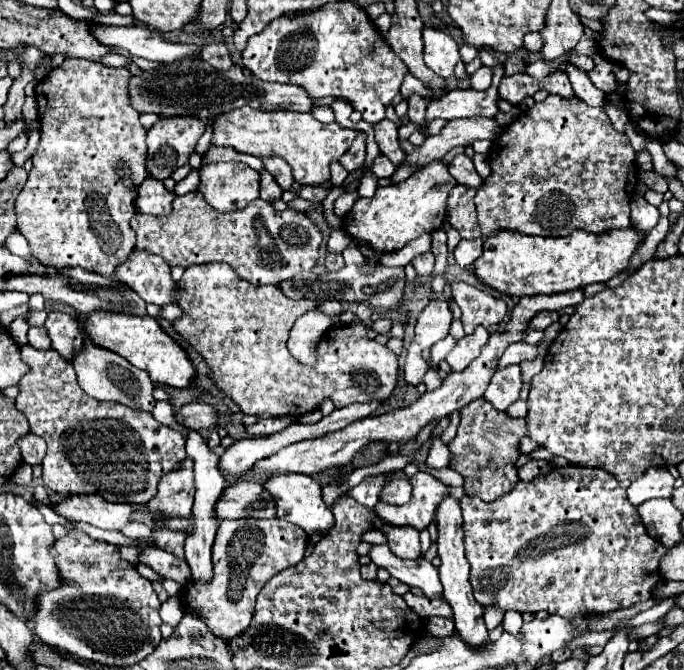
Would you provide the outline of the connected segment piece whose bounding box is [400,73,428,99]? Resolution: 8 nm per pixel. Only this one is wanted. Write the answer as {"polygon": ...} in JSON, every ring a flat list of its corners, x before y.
{"polygon":[[406,73,404,81,402,81,402,87,400,87,400,93,404,99,408,99,408,95,412,95,412,91,416,91,418,95,424,95,428,99,428,91,424,91,424,85,410,73]]}

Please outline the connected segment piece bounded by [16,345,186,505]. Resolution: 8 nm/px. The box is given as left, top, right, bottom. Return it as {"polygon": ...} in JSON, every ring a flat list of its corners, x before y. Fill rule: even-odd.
{"polygon":[[24,345,22,361,30,371,18,383,20,395,16,397,16,407,24,411,30,431,48,443,42,461,42,481,48,489,62,495,98,493,112,503,144,505,154,497,160,477,182,467,186,451,180,431,154,421,148,411,92,399,76,383,72,363,54,349,38,351],[100,469,130,471,120,471,120,475,114,477,100,473]]}

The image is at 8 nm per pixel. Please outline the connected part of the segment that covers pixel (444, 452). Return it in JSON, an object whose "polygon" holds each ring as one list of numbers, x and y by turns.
{"polygon":[[437,436,429,449,426,463,429,467,441,469,447,467,450,460,450,451,448,446,440,440,441,436]]}

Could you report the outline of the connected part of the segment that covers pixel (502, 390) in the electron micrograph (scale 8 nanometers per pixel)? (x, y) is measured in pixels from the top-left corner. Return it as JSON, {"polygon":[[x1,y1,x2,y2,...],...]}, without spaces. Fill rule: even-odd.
{"polygon":[[508,365,494,373,484,397,490,401,498,411,506,411,512,403,518,401,522,389,522,373,518,365]]}

